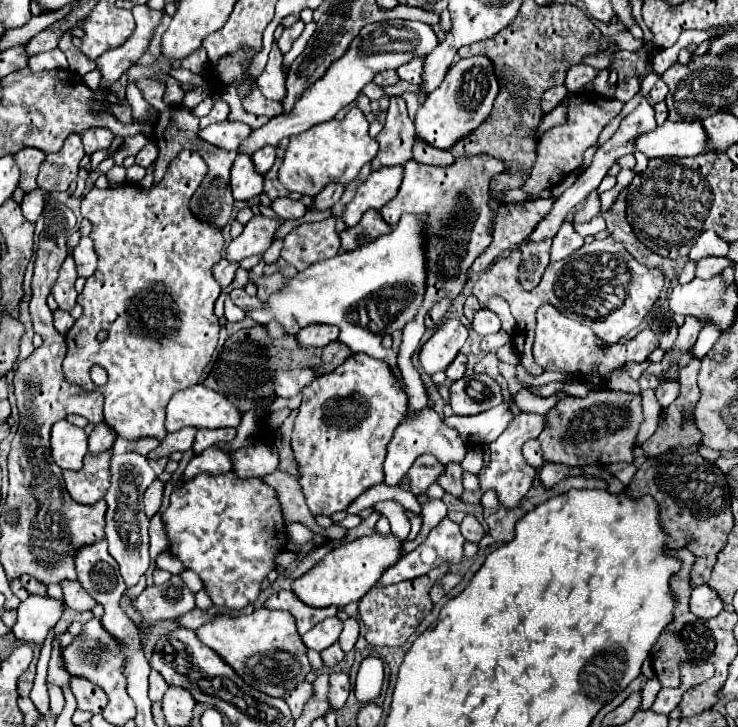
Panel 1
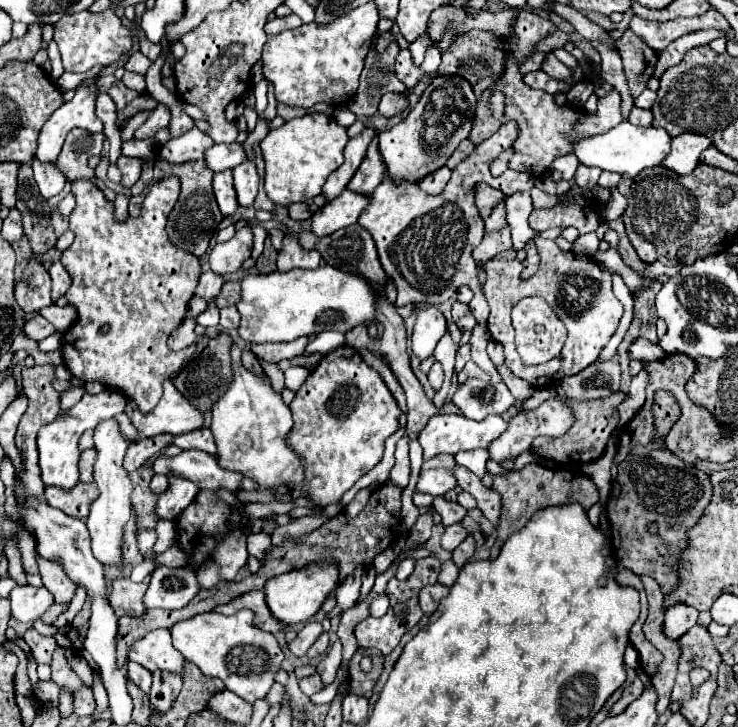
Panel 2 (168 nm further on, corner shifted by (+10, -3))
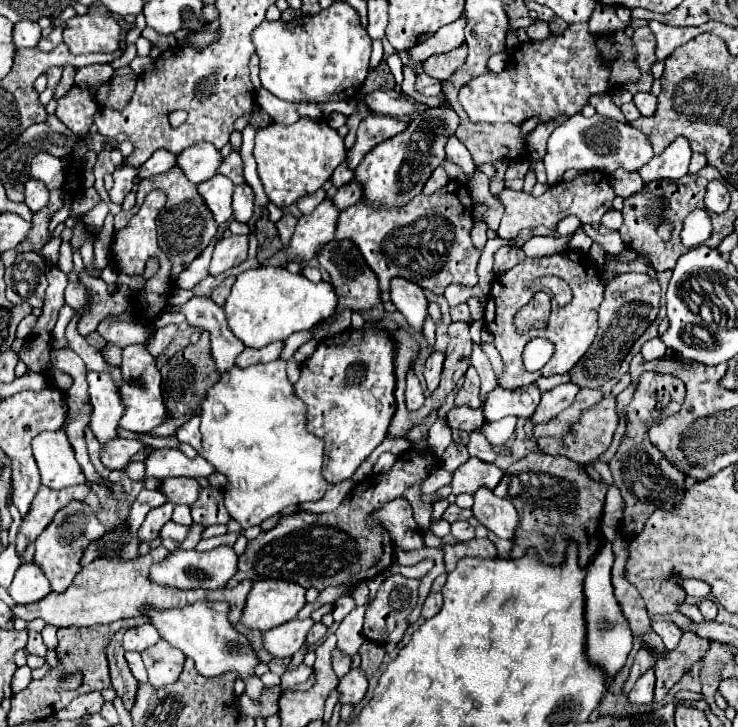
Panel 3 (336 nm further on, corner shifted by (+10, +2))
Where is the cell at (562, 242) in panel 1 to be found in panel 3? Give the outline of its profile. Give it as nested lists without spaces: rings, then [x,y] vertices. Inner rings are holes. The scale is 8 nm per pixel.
[[[589,224],[582,225],[582,229],[593,240],[593,242],[597,242],[603,247],[609,259],[612,255],[620,253],[625,248],[625,244],[618,231],[601,235]]]

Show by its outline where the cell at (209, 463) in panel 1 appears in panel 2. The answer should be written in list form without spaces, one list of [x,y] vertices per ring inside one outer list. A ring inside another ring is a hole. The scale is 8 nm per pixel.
[[[174,473],[168,475],[168,489],[158,497],[156,513],[158,519],[174,519],[184,505],[190,505],[198,495],[198,485],[186,477],[178,477]]]

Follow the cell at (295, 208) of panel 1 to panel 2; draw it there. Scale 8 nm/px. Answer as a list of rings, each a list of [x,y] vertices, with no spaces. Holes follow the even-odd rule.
[[[296,203],[296,205],[290,205],[290,207],[288,207],[288,213],[290,213],[292,219],[304,221],[304,219],[310,217],[310,207],[308,207],[306,203]]]

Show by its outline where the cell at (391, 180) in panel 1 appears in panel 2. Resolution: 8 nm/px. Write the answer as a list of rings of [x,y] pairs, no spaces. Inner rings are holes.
[[[344,189],[334,201],[320,207],[312,217],[312,231],[320,237],[330,235],[342,227],[348,227],[358,221],[358,215],[368,205],[370,197]]]

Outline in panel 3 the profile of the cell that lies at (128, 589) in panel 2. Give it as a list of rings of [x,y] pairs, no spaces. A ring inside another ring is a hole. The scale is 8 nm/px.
[[[164,546],[154,548],[150,554],[140,556],[136,560],[94,560],[90,562],[70,584],[70,588],[62,594],[50,592],[44,600],[14,606],[12,616],[22,618],[26,622],[34,618],[42,618],[46,624],[52,624],[56,628],[82,628],[82,626],[98,626],[98,624],[112,624],[120,618],[134,618],[140,616],[140,608],[152,606],[152,608],[182,608],[188,604],[194,604],[196,600],[222,600],[230,606],[228,620],[230,624],[238,624],[244,608],[244,600],[252,588],[250,580],[242,580],[236,588],[222,588],[222,590],[206,590],[206,588],[194,588],[194,590],[178,590],[178,588],[166,588],[162,584],[156,584],[150,580],[150,566],[170,556],[170,552]]]

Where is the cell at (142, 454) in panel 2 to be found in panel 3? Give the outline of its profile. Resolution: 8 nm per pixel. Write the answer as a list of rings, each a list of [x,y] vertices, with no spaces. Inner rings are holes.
[[[112,438],[100,448],[100,460],[108,470],[120,470],[128,464],[128,460],[144,448],[142,442],[126,440],[126,438]]]

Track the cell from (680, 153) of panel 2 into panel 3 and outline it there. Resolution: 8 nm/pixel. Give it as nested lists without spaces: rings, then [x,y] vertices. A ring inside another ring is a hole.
[[[676,138],[660,156],[652,158],[644,168],[640,168],[638,174],[646,184],[654,180],[678,180],[686,176],[690,156],[692,150],[688,148],[688,140]]]

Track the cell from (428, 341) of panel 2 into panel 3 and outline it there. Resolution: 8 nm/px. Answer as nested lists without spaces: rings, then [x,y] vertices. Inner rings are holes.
[[[392,278],[390,280],[390,302],[404,314],[408,324],[420,332],[424,318],[428,316],[426,310],[426,296],[422,288],[406,278]]]

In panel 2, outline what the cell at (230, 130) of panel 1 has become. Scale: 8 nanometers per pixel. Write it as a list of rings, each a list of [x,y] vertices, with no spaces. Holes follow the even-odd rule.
[[[198,127],[190,129],[188,133],[170,139],[166,145],[160,147],[160,157],[170,161],[170,163],[186,163],[186,161],[196,161],[204,159],[206,149],[214,145],[212,137]]]

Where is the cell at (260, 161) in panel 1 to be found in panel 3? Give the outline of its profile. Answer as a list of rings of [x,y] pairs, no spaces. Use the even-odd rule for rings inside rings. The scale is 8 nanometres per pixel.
[[[238,184],[234,188],[234,196],[232,196],[232,220],[248,224],[252,214],[254,214],[254,192],[248,184]]]

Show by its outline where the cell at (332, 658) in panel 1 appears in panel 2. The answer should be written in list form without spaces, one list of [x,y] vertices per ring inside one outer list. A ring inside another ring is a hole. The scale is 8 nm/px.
[[[322,633],[322,635],[316,639],[316,643],[308,649],[308,657],[312,659],[312,657],[318,657],[318,655],[324,655],[324,653],[328,651],[328,645],[330,645],[328,633]]]

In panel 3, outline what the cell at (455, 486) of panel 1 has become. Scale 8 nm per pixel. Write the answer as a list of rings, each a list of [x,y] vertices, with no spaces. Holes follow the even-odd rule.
[[[450,504],[448,510],[444,512],[444,520],[450,522],[450,524],[456,522],[456,520],[468,520],[468,518],[472,518],[472,512],[470,510],[462,510],[456,504]]]

